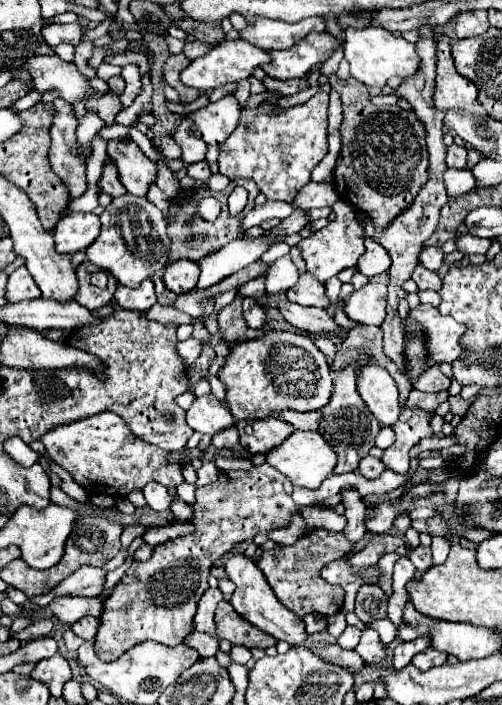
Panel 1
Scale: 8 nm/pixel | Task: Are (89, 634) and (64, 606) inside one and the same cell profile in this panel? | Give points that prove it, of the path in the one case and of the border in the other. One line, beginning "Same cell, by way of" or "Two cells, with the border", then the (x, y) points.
Two cells, with the border (71, 625), (75, 624), (77, 621), (79, 621), (79, 619), (82, 619), (86, 616), (100, 618)

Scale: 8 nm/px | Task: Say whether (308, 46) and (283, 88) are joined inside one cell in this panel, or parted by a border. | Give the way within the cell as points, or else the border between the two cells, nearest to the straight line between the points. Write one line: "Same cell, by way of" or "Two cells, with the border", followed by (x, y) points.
Two cells, with the border (268, 76), (272, 77), (273, 79), (280, 79), (283, 81), (295, 80), (296, 78), (306, 78)

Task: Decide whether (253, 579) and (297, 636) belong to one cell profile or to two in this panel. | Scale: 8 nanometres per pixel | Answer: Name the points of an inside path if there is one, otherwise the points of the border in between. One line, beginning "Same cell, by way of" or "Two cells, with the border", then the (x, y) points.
Same cell, by way of (269, 612)

